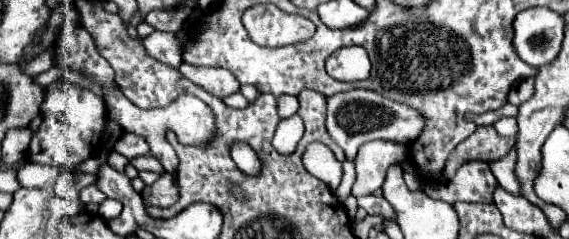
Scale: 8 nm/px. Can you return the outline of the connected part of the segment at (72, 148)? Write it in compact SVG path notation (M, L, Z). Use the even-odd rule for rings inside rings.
M67 78L57 80L45 86L41 114L43 122L35 130L27 150L29 162L43 166L63 166L65 170L75 172L77 166L101 146L101 134L105 132L105 100L95 92L85 90Z

